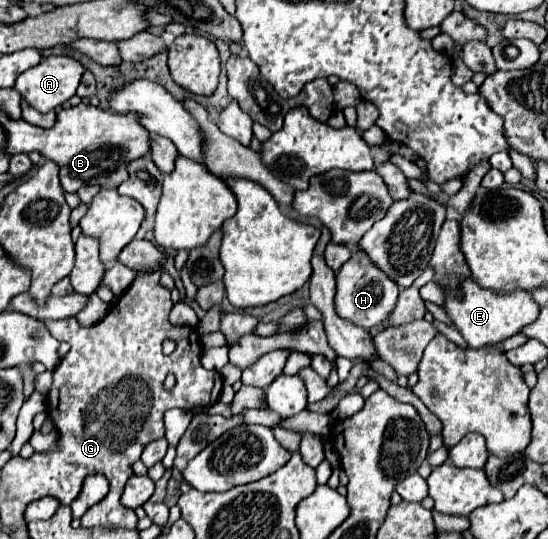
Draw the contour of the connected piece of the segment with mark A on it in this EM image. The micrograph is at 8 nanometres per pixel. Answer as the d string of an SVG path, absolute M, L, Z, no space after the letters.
M50 55L42 59L38 65L34 65L32 69L26 69L24 73L20 73L20 77L16 79L16 89L22 95L22 99L28 101L34 109L38 109L40 113L48 113L76 93L82 73L84 73L84 67L76 59L68 55Z

